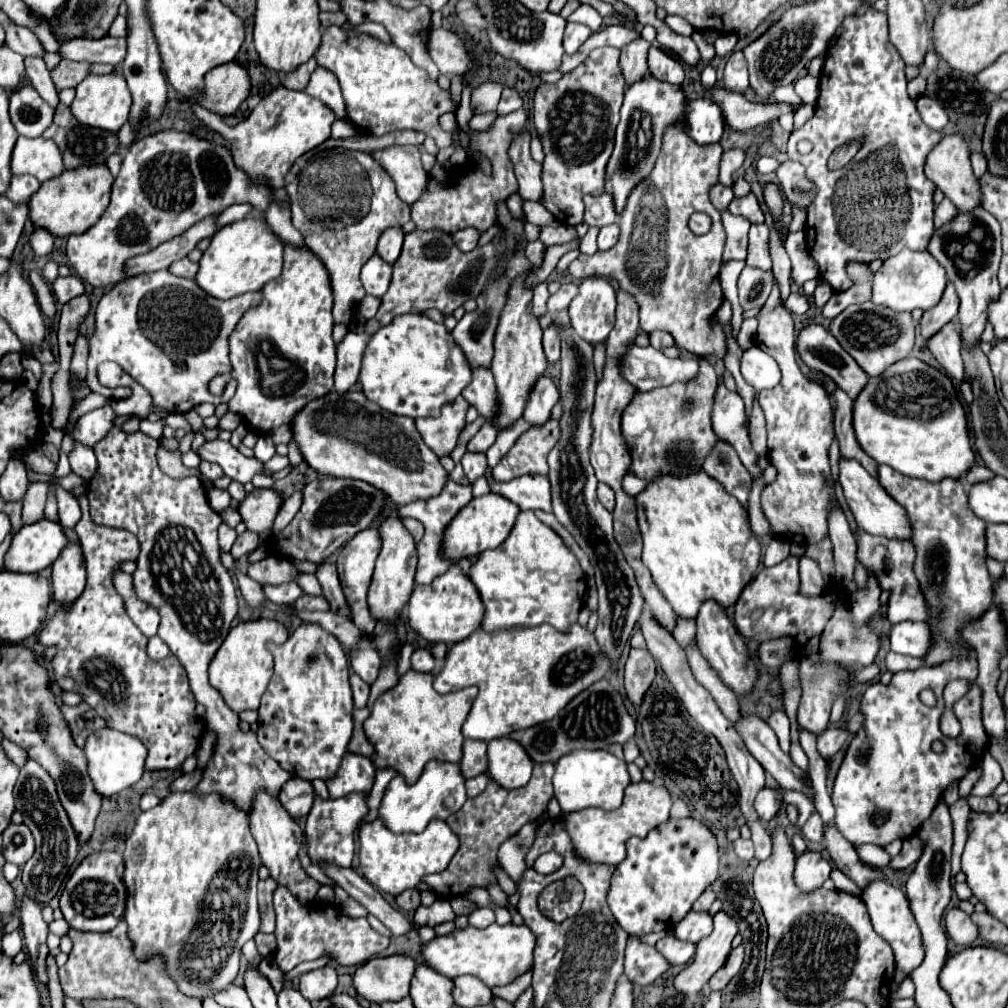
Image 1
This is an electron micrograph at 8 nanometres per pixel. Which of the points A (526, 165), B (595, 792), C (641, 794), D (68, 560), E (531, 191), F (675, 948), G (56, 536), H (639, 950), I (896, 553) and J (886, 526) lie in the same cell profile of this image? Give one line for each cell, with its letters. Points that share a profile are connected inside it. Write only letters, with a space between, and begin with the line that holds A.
A E
B
C
D
F
G
H
I
J

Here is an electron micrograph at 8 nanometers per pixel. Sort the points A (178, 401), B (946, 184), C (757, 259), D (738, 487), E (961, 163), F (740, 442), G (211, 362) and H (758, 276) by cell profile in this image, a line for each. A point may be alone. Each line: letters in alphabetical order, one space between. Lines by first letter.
A G
B E
C
D
F
H

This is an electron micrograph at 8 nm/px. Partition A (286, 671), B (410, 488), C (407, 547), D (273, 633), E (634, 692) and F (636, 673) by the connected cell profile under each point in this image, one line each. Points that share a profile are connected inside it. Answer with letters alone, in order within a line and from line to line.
A
B
C
D
E F

